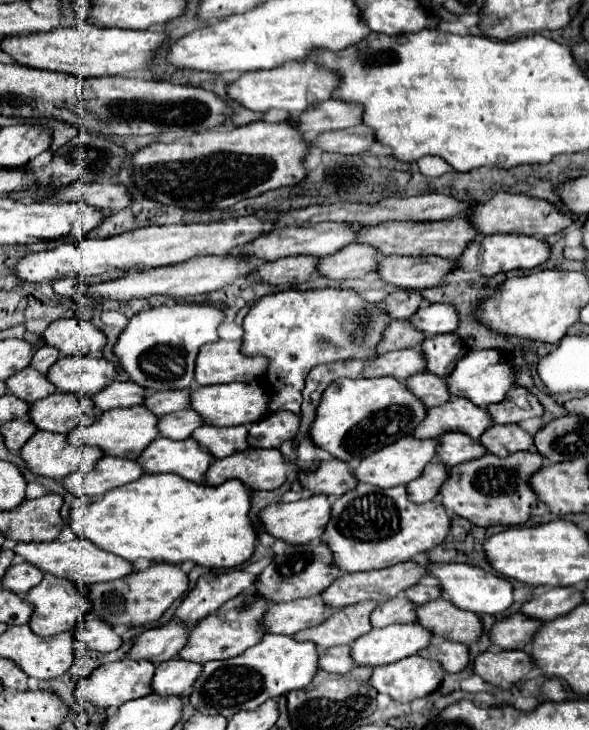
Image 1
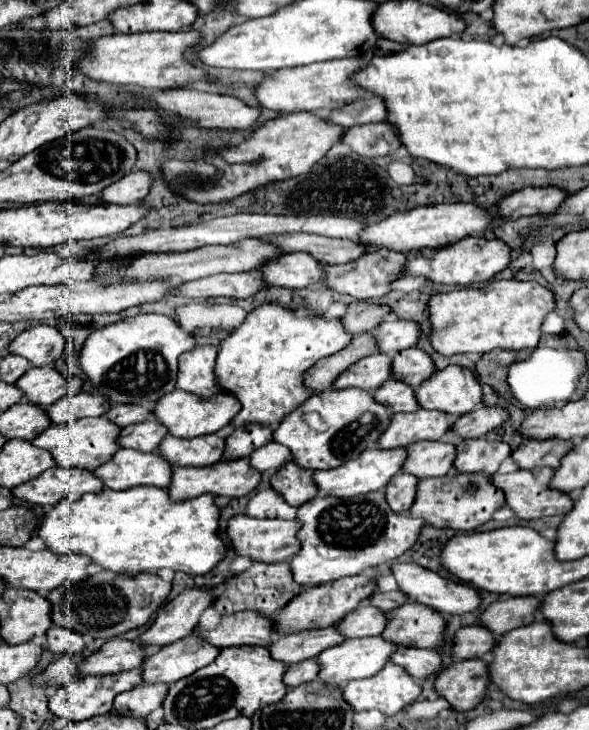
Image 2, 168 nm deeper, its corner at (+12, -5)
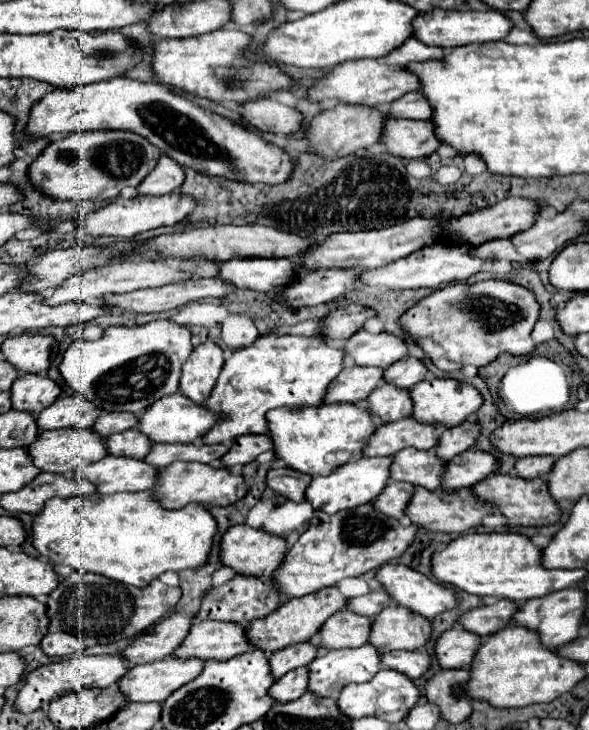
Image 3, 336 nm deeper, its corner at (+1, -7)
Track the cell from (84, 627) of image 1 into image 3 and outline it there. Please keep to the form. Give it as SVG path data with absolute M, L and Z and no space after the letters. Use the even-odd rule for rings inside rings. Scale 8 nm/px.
M49 632L41 640L41 650L51 658L73 656L73 654L79 654L83 648L85 646L77 636L71 636L65 632Z

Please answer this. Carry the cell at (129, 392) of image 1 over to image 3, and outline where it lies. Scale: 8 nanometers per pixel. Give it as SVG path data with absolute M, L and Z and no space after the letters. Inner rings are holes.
M61 396L49 408L45 408L37 416L39 430L55 430L55 428L91 428L97 420L99 408L87 404L87 400L79 400L79 396Z

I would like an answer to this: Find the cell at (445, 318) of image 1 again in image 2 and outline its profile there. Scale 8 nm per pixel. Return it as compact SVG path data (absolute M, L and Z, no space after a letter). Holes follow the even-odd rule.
M386 318L378 330L372 332L378 340L380 352L396 352L412 348L420 340L420 324L414 320Z

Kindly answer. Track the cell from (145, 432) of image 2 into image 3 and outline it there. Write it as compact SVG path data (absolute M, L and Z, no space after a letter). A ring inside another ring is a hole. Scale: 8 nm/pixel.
M137 428L119 432L119 434L111 434L105 444L107 444L109 454L129 456L129 458L137 458L137 460L143 460L151 448L149 438L145 438Z

